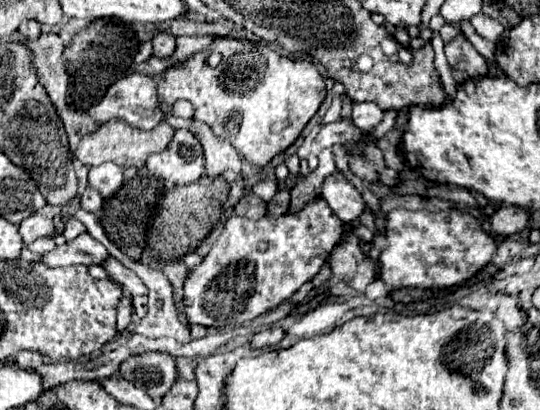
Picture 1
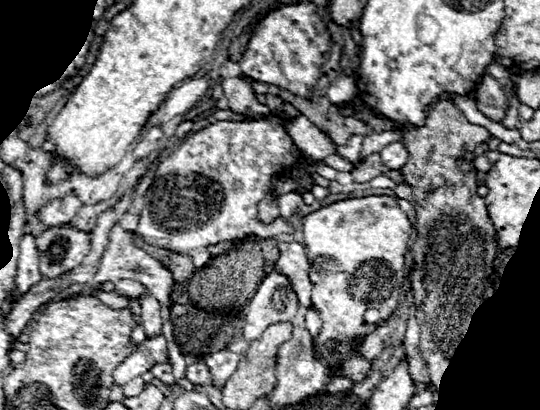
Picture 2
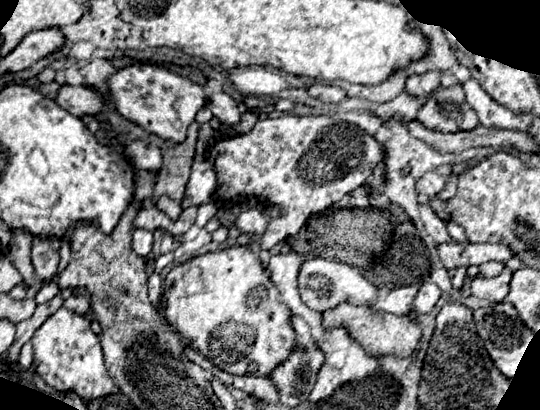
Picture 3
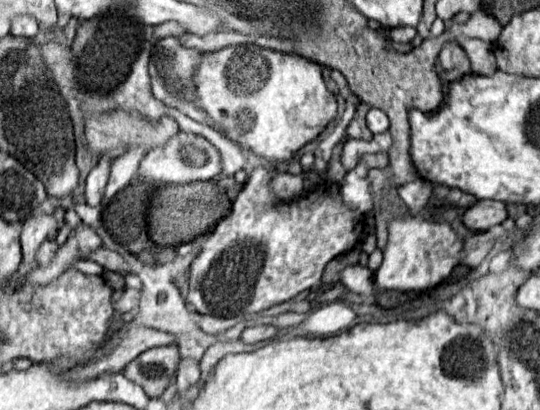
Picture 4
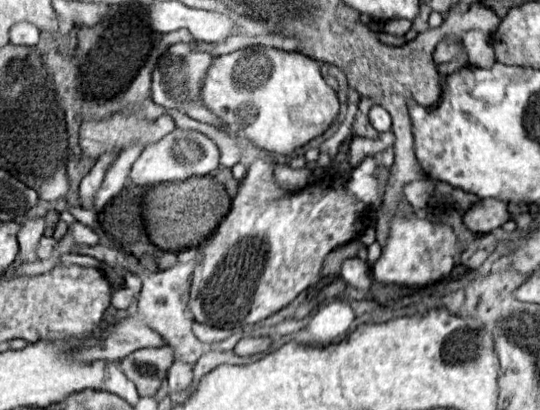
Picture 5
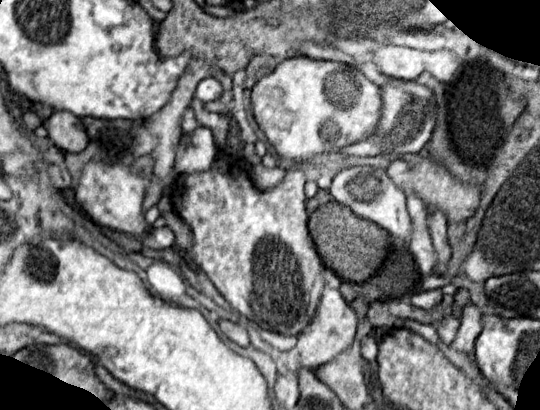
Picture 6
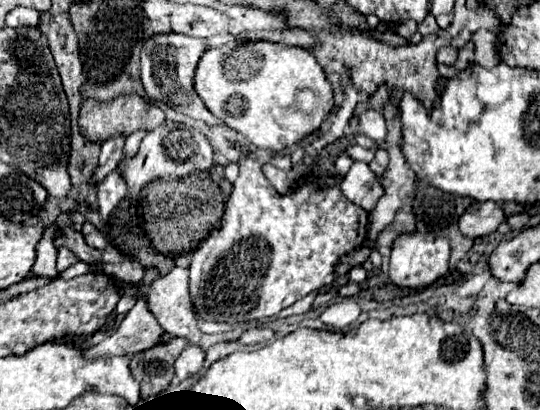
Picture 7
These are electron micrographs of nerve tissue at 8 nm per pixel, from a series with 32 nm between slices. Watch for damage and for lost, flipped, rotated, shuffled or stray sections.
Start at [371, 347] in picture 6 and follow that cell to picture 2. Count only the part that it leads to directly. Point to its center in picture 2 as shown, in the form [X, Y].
[128, 288]

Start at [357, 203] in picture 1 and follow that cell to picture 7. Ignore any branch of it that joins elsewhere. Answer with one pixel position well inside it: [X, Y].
[361, 186]

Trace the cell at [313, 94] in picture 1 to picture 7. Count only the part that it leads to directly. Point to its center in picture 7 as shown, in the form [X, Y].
[270, 93]

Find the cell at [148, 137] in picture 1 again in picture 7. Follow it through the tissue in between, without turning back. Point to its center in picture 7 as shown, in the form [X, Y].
[129, 113]

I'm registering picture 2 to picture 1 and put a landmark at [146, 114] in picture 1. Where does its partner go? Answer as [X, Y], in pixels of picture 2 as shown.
[288, 357]

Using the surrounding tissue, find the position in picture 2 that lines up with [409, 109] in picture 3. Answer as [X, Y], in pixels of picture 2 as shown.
[91, 223]

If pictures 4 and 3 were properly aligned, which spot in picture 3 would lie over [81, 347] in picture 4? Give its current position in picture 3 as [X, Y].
[503, 167]

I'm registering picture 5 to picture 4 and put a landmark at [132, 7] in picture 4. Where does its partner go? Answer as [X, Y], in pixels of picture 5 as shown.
[139, 15]

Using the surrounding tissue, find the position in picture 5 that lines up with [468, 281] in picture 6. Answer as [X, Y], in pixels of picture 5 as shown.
[52, 201]

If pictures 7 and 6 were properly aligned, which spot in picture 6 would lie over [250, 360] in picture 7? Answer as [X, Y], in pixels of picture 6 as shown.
[232, 360]

